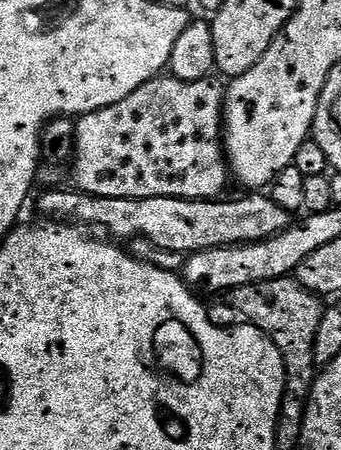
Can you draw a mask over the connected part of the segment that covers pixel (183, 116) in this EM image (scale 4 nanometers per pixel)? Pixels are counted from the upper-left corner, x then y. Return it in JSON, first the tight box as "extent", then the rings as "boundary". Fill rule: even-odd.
{"extent":[71,77,231,199],"boundary":[[[158,77],[147,81],[131,97],[123,97],[123,101],[115,101],[115,105],[107,105],[107,109],[92,111],[76,120],[77,136],[71,168],[73,167],[72,186],[87,195],[99,197],[127,197],[128,199],[146,199],[147,197],[179,197],[180,199],[220,199],[226,194],[225,186],[231,183],[231,168],[227,162],[223,146],[223,112],[225,110],[226,88],[213,83],[212,78],[199,81],[179,81],[172,77]]]}

